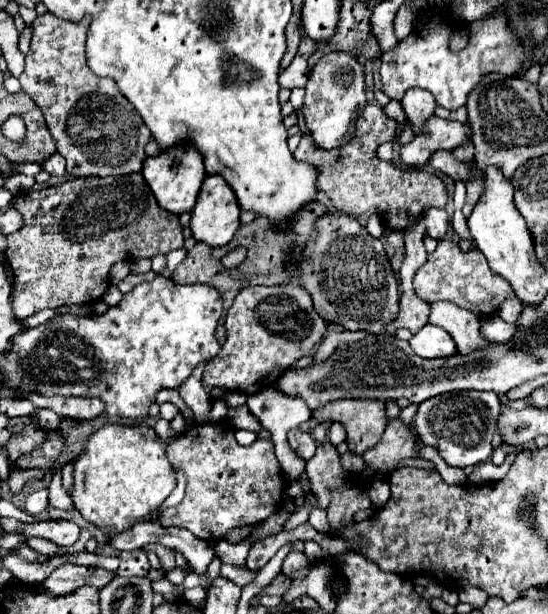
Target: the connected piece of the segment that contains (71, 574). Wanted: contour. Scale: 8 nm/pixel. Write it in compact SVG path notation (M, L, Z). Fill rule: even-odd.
M66 564L56 568L42 584L32 586L38 592L46 592L48 596L60 596L66 592L72 592L80 586L96 586L104 588L110 580L114 578L112 572L106 572L102 568L92 568L92 566L78 566L78 564Z

